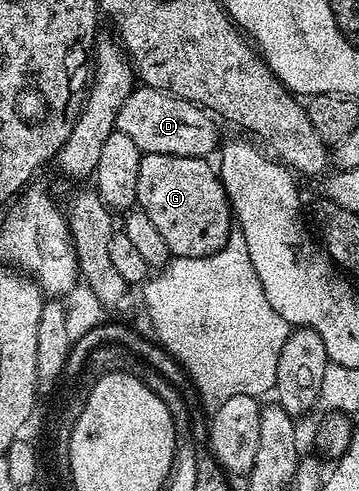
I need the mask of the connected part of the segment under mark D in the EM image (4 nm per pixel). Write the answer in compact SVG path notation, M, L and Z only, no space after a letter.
M145 87L135 88L133 93L128 95L124 107L118 112L117 132L128 135L132 143L143 153L155 153L156 155L176 155L177 157L201 157L209 158L210 152L217 150L220 145L218 141L218 129L214 126L215 118L201 105L194 105L191 101L185 101L165 93L159 89L147 89Z

